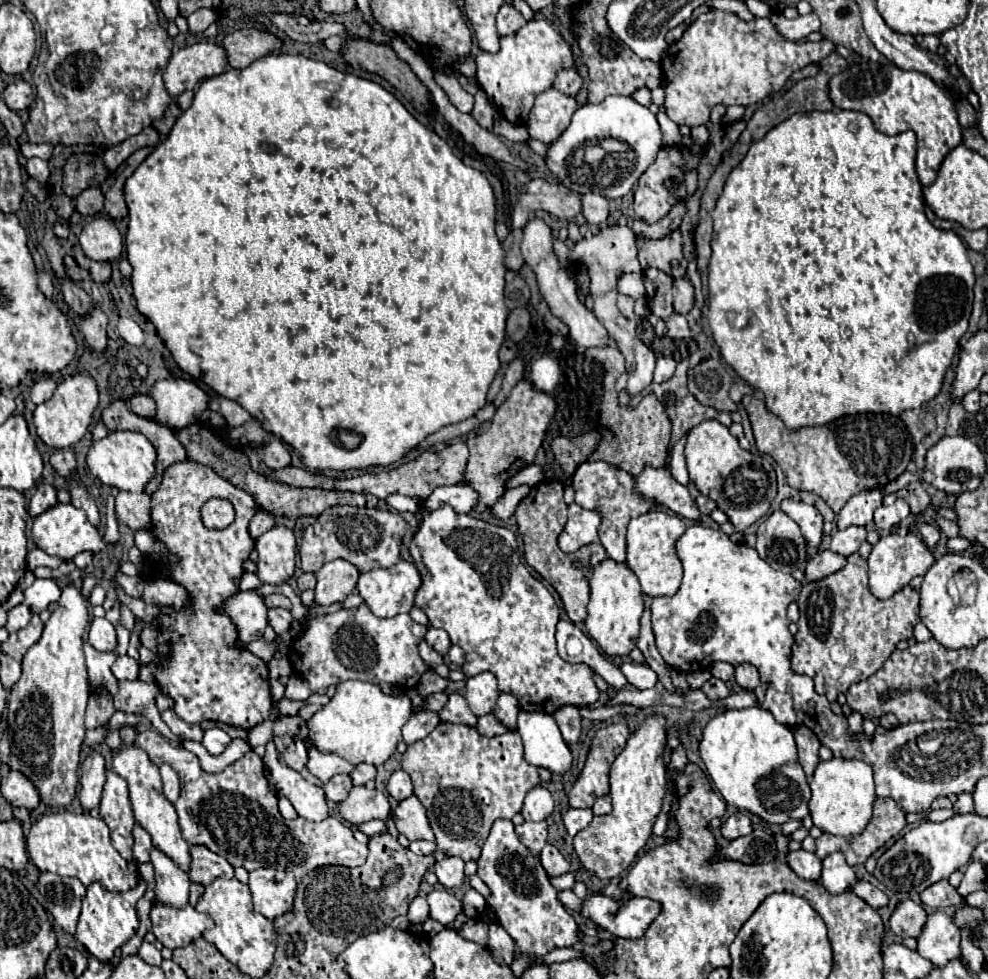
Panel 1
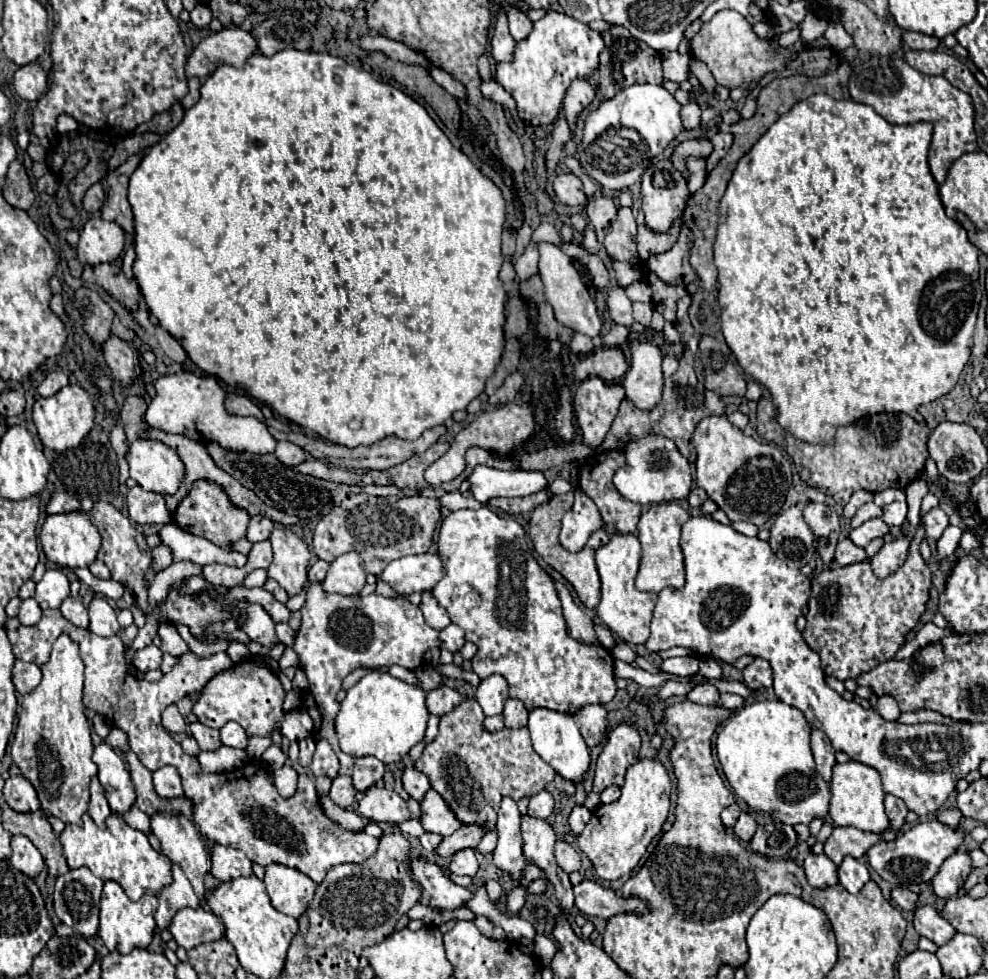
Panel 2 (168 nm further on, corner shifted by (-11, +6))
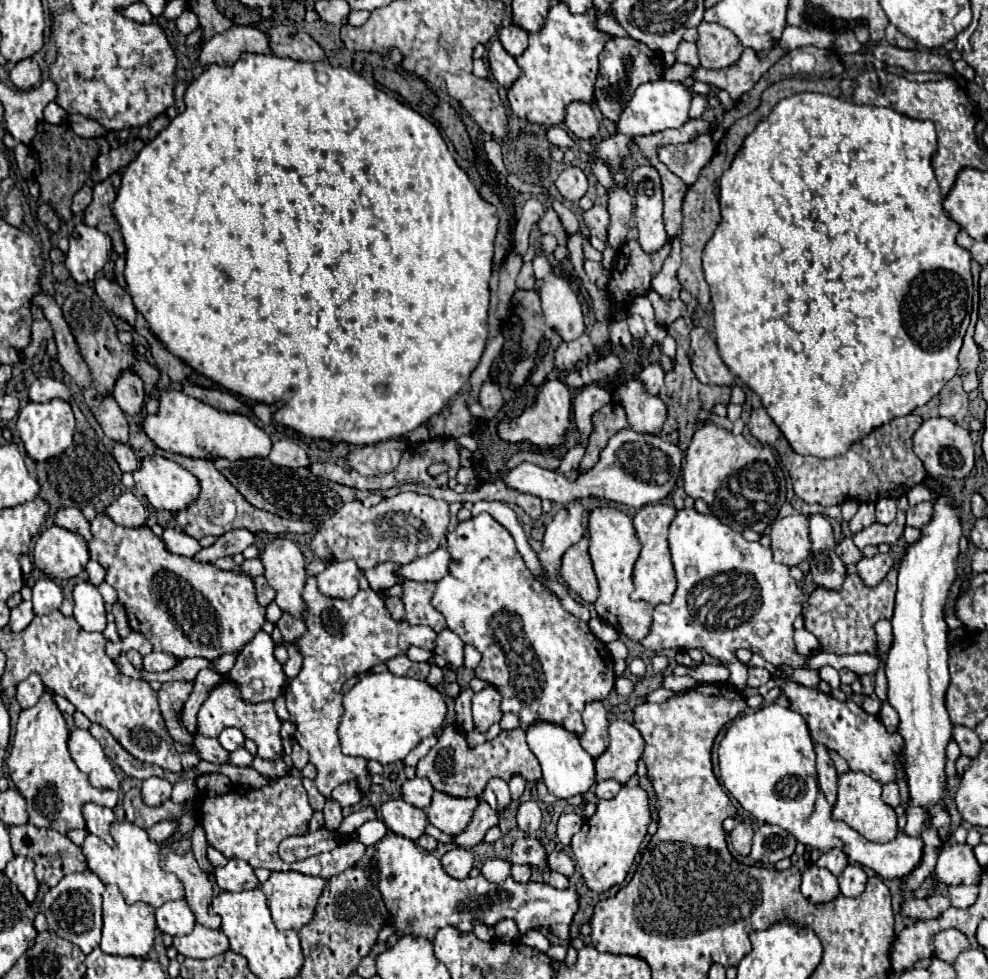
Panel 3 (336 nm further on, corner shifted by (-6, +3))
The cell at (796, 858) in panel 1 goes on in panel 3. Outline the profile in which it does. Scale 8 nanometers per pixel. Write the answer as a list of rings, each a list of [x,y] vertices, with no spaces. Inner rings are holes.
[[[812,864],[802,872],[802,894],[810,902],[828,902],[840,894],[840,888],[832,872]]]

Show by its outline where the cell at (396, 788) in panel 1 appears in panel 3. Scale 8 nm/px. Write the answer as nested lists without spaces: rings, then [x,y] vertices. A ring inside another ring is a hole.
[[[412,778],[406,780],[402,786],[402,800],[416,806],[416,808],[426,808],[430,806],[430,796],[432,796],[434,788],[430,784],[428,778]]]

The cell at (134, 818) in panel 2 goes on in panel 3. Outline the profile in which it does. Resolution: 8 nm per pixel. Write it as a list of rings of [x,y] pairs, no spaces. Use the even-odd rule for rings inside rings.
[[[46,690],[36,706],[20,712],[14,744],[6,762],[14,786],[28,802],[30,822],[38,828],[58,830],[60,834],[70,828],[86,828],[80,812],[82,804],[98,802],[108,808],[118,804],[118,794],[114,790],[96,790],[90,786],[88,776],[78,770],[68,752],[68,736],[70,728],[54,702],[54,692]]]

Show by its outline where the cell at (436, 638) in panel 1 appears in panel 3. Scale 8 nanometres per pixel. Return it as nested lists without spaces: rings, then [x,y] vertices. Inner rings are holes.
[[[446,628],[446,630],[442,630],[442,632],[438,634],[434,652],[436,652],[438,656],[446,658],[446,662],[450,662],[454,670],[458,670],[458,668],[462,666],[462,662],[464,662],[462,648],[464,648],[464,642],[462,642],[450,628]]]

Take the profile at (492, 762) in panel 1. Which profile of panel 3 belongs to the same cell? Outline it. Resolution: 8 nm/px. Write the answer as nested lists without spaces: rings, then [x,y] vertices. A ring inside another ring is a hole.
[[[452,724],[444,726],[442,734],[438,736],[438,744],[416,766],[416,776],[428,778],[434,790],[456,798],[480,798],[484,792],[484,784],[488,784],[488,780],[504,778],[508,782],[516,774],[520,774],[526,782],[542,780],[540,764],[536,756],[530,752],[522,728],[510,732],[502,730],[496,738],[492,738],[486,744],[468,746],[466,736],[462,732],[458,732]]]

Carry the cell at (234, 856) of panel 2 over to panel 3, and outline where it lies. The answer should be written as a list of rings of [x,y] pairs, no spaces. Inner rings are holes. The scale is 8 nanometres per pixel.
[[[230,858],[224,866],[218,866],[214,870],[214,878],[222,890],[230,890],[230,892],[240,892],[258,886],[252,866],[240,858]]]

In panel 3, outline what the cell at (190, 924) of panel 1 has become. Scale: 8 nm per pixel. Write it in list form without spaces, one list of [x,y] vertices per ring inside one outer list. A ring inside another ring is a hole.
[[[196,924],[190,934],[174,938],[174,948],[188,958],[212,958],[228,950],[228,938],[222,930],[212,930]]]

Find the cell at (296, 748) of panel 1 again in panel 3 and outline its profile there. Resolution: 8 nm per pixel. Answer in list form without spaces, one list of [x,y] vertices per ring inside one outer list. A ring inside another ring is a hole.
[[[300,744],[292,746],[292,762],[294,762],[294,768],[298,768],[298,770],[302,770],[308,764],[308,752],[302,750]]]

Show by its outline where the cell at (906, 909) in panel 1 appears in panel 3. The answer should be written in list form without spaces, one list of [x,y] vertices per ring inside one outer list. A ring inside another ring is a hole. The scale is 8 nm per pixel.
[[[954,928],[942,930],[934,936],[934,956],[944,962],[952,962],[956,958],[956,954],[966,948],[970,948],[966,936]]]

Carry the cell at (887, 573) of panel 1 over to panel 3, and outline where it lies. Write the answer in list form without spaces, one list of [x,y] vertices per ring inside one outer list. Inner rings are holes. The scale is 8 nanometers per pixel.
[[[876,554],[872,558],[862,558],[856,568],[858,568],[858,574],[862,576],[864,584],[866,586],[876,586],[886,574],[888,570],[894,566],[894,560],[890,554]]]

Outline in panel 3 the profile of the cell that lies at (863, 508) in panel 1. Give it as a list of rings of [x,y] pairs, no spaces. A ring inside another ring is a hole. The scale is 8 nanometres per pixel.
[[[868,502],[868,504],[860,504],[860,510],[854,514],[854,518],[850,520],[850,530],[852,534],[856,534],[858,530],[870,526],[876,522],[876,516],[874,516],[874,504]]]

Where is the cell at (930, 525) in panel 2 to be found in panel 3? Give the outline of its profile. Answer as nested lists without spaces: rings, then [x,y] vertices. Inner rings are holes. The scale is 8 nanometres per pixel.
[[[932,502],[916,504],[906,512],[906,524],[912,528],[924,528],[928,520],[932,520]]]

